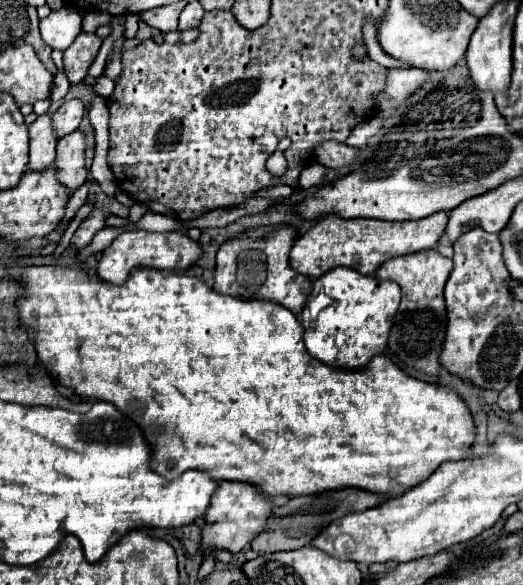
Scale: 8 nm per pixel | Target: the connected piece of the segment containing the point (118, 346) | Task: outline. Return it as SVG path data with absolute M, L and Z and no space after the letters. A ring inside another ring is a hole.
M26 266L22 268L22 278L20 278L20 286L22 286L22 296L18 298L16 302L16 308L18 308L18 318L16 322L22 324L26 330L28 330L28 336L30 340L34 342L34 348L36 348L36 354L40 358L40 362L46 366L46 370L52 374L54 380L58 380L62 386L68 386L68 388L74 388L76 394L80 396L90 396L90 398L98 398L98 400L106 400L114 406L118 406L118 410L122 410L128 418L134 418L134 422L138 422L144 432L146 432L146 438L150 438L150 442L154 442L154 470L164 476L166 480L174 480L178 476L182 476L186 470L190 468L196 468L196 470L206 470L210 472L214 478L218 480L240 480L240 482L252 482L252 484L258 484L260 488L266 490L268 496L276 496L276 494L286 494L286 496L306 496L306 494L318 494L318 492L324 492L324 490L336 490L336 488L346 488L346 486L358 486L358 488L366 488L366 490L374 490L376 494L390 494L390 496L400 496L404 494L406 490L414 488L418 482L424 482L442 462L446 460L462 460L462 458L470 458L472 454L468 454L468 446L474 442L474 420L470 416L470 410L468 406L464 404L464 400L450 388L444 388L444 386L436 386L436 384L428 384L428 382L422 382L422 380L416 380L416 378L410 378L408 374L404 374L394 362L390 362L386 356L374 356L370 360L370 364L366 364L364 368L358 368L358 370L344 370L344 368L334 368L334 366L328 366L316 358L312 358L302 342L302 326L300 322L296 320L296 316L290 312L290 310L284 310L284 306L276 304L276 302L270 302L270 300L242 300L242 298L232 298L232 296L224 296L220 292L216 292L214 288L208 288L204 280L196 278L196 276L186 276L186 274L176 274L176 272L164 272L164 270L158 270L158 268L148 268L148 266L140 266L140 268L134 268L130 272L130 278L116 286L116 284L110 284L110 282L104 282L104 280L92 280L90 272L84 268L84 266L76 266L76 268L62 268L62 266ZM40 322L48 324L44 326L44 334L40 336Z

